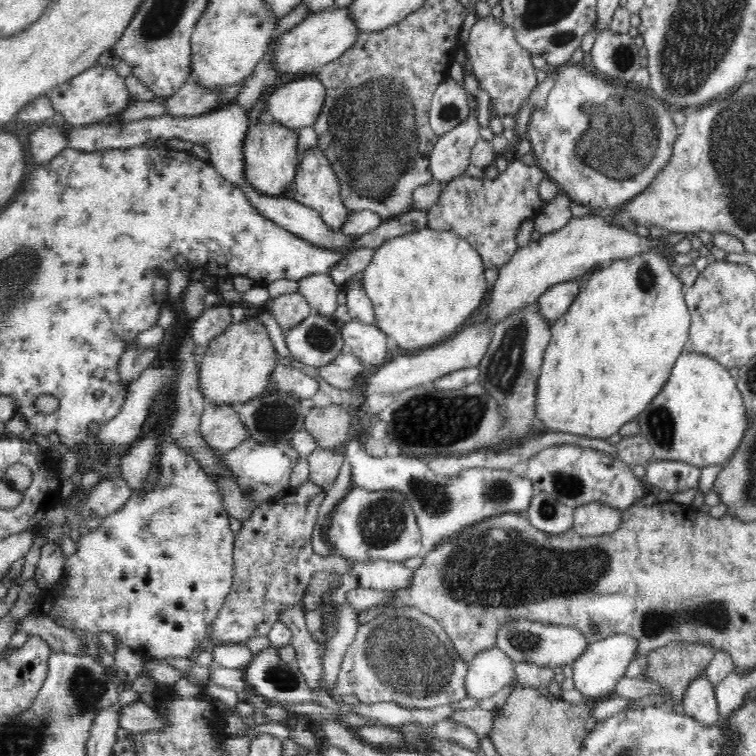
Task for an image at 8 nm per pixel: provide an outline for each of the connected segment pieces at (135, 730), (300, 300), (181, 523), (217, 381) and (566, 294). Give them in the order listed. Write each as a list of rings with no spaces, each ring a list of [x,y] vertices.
[[[140,700],[122,706],[118,722],[120,727],[129,730],[133,735],[168,726],[166,717],[162,717],[156,708],[149,707]]]
[[[298,291],[271,298],[267,308],[284,332],[296,327],[313,312],[308,301]]]
[[[168,432],[162,436],[157,448],[157,456],[160,466],[160,477],[156,485],[152,486],[151,491],[139,492],[133,491],[129,502],[121,508],[120,511],[108,515],[96,528],[88,529],[86,534],[82,534],[77,544],[77,552],[67,559],[65,572],[70,571],[68,587],[66,592],[57,593],[56,589],[50,594],[53,608],[50,618],[57,614],[63,619],[62,622],[55,622],[58,626],[66,627],[73,630],[84,630],[92,632],[97,636],[101,632],[112,634],[114,640],[130,647],[136,654],[140,654],[144,659],[155,658],[164,659],[168,656],[188,657],[207,644],[211,625],[214,624],[215,617],[222,610],[223,600],[232,592],[232,582],[234,582],[234,560],[233,546],[235,544],[235,535],[230,529],[228,522],[228,513],[222,500],[220,487],[216,479],[200,465],[200,461],[192,455],[190,449],[186,449],[170,437]]]
[[[248,318],[238,324],[230,323],[223,333],[219,333],[202,350],[199,358],[199,389],[208,401],[217,405],[233,405],[237,402],[245,403],[247,400],[265,394],[271,388],[270,376],[278,362],[278,354],[272,346],[268,330],[262,322]]]
[[[581,280],[562,282],[550,287],[539,296],[536,304],[550,326],[555,320],[566,314],[576,296],[580,294],[581,285]]]

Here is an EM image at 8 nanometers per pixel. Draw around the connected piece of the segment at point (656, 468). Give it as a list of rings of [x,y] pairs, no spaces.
[[[654,459],[648,464],[643,480],[656,491],[662,489],[670,494],[676,494],[697,486],[700,480],[700,469],[682,461]]]

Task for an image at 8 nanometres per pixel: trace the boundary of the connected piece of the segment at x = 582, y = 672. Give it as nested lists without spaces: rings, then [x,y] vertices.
[[[614,633],[589,644],[572,664],[575,690],[588,699],[611,696],[618,682],[628,675],[629,664],[635,659],[639,647],[640,641],[637,637],[625,633]]]

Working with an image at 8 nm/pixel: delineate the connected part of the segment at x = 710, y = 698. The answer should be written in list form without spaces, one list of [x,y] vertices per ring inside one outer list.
[[[705,676],[694,678],[683,695],[681,711],[707,725],[722,719],[715,697],[715,688]]]

